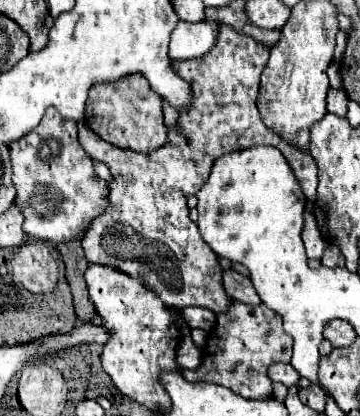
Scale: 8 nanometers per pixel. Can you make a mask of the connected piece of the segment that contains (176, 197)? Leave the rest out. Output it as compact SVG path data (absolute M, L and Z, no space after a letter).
M222 25L218 43L202 59L174 61L174 69L192 85L194 101L192 107L180 115L164 101L164 121L170 129L168 143L150 155L114 147L92 133L88 125L82 121L78 123L78 141L82 149L94 161L106 163L114 175L114 181L108 185L110 205L102 217L92 221L82 241L88 263L110 265L138 279L154 291L168 309L206 307L214 313L226 311L230 297L224 293L220 281L222 269L216 253L200 239L196 223L188 219L186 197L200 191L210 175L212 163L220 155L254 145L274 145L286 155L308 201L314 201L318 185L314 159L280 141L278 135L262 123L256 111L260 73L268 63L268 55L268 47Z

